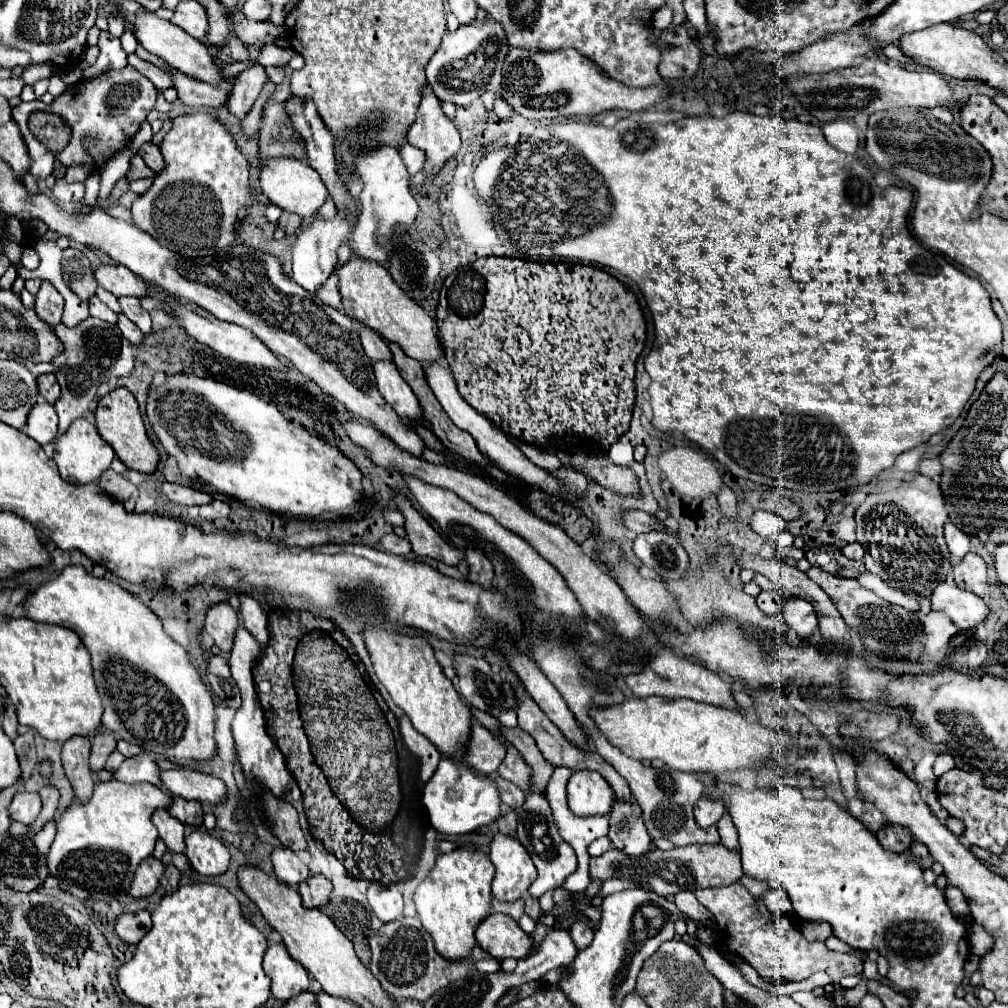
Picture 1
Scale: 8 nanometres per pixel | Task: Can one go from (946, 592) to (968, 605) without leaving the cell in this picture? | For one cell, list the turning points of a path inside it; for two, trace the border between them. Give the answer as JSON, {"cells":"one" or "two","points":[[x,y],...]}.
{"cells":"one","points":[[958,600]]}

